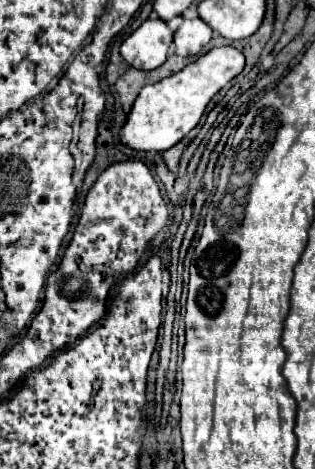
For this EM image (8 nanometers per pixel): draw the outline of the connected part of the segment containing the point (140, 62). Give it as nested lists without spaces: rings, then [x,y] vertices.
[[[153,16],[145,20],[131,36],[127,36],[119,48],[121,58],[137,70],[155,70],[167,60],[173,32],[169,26]]]

